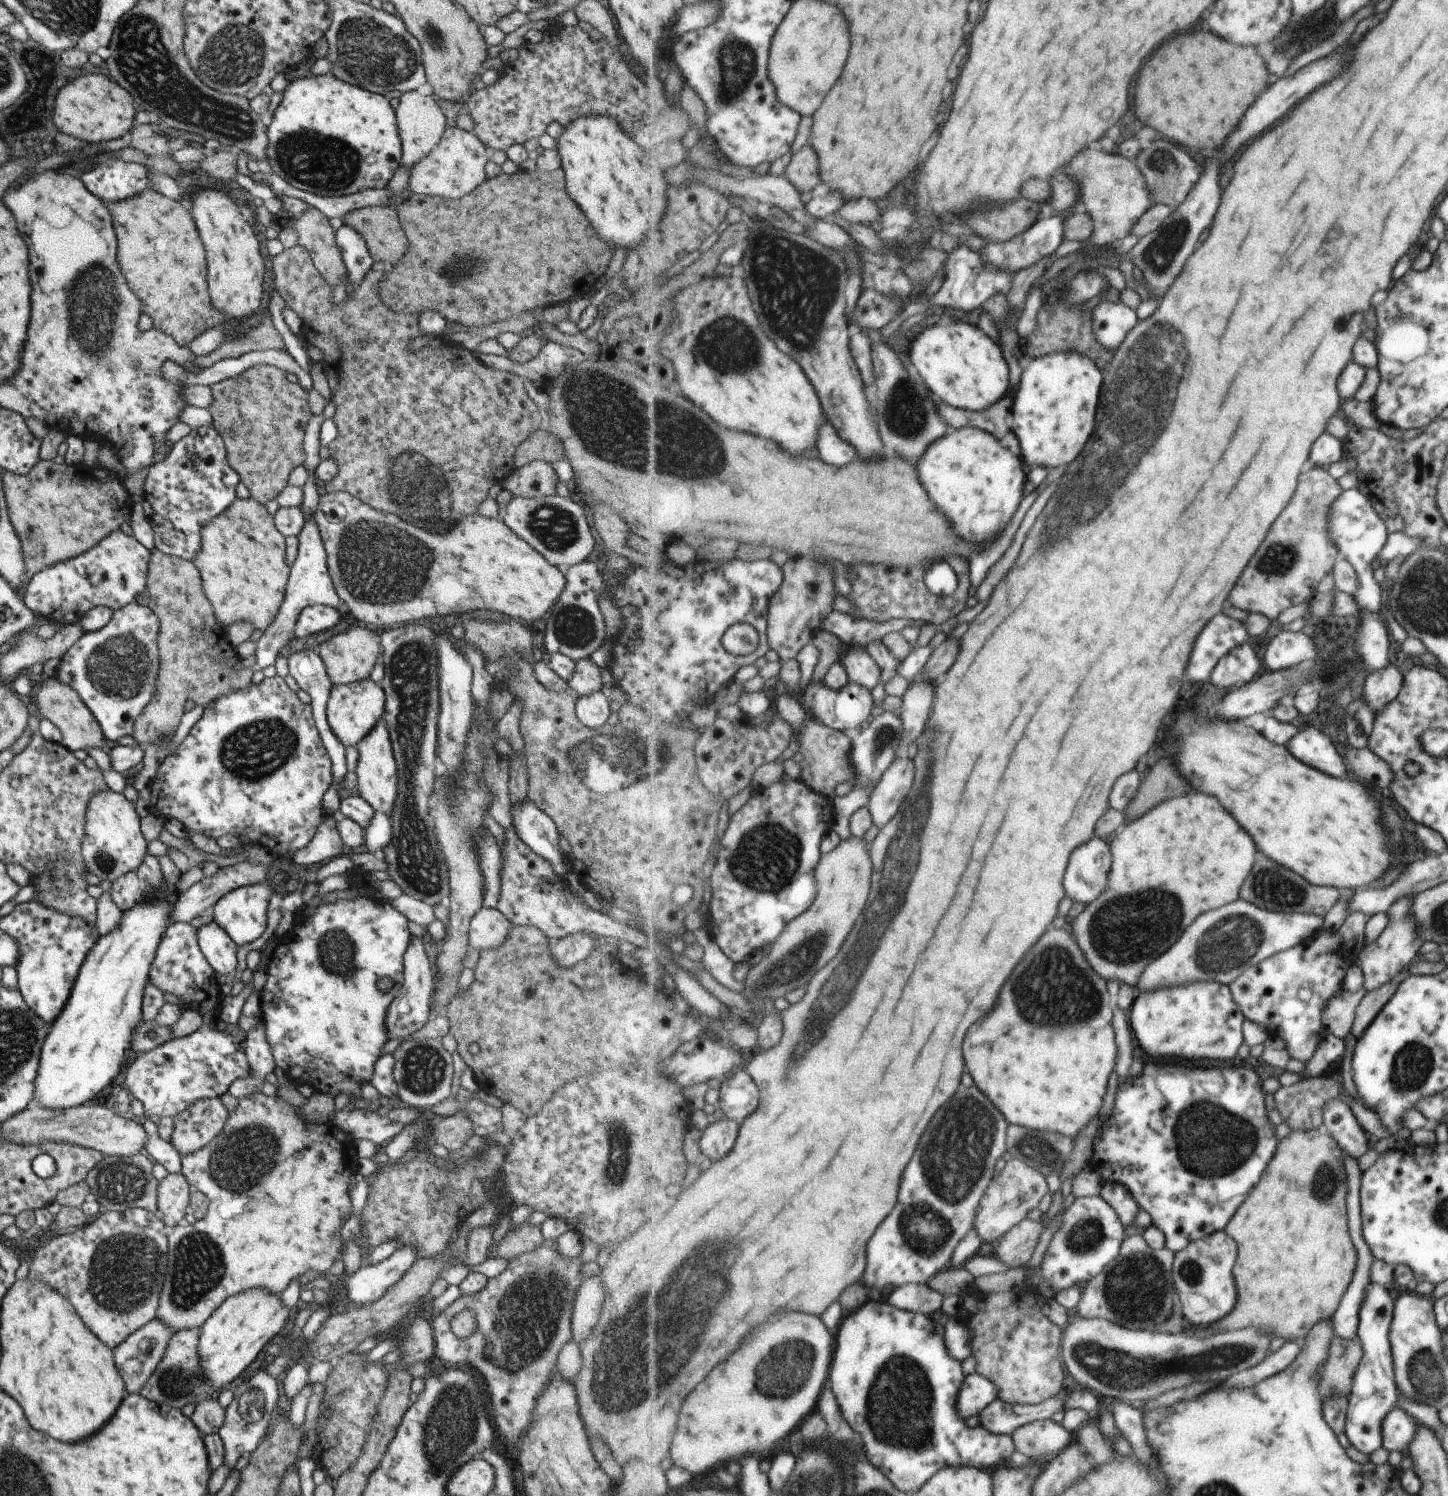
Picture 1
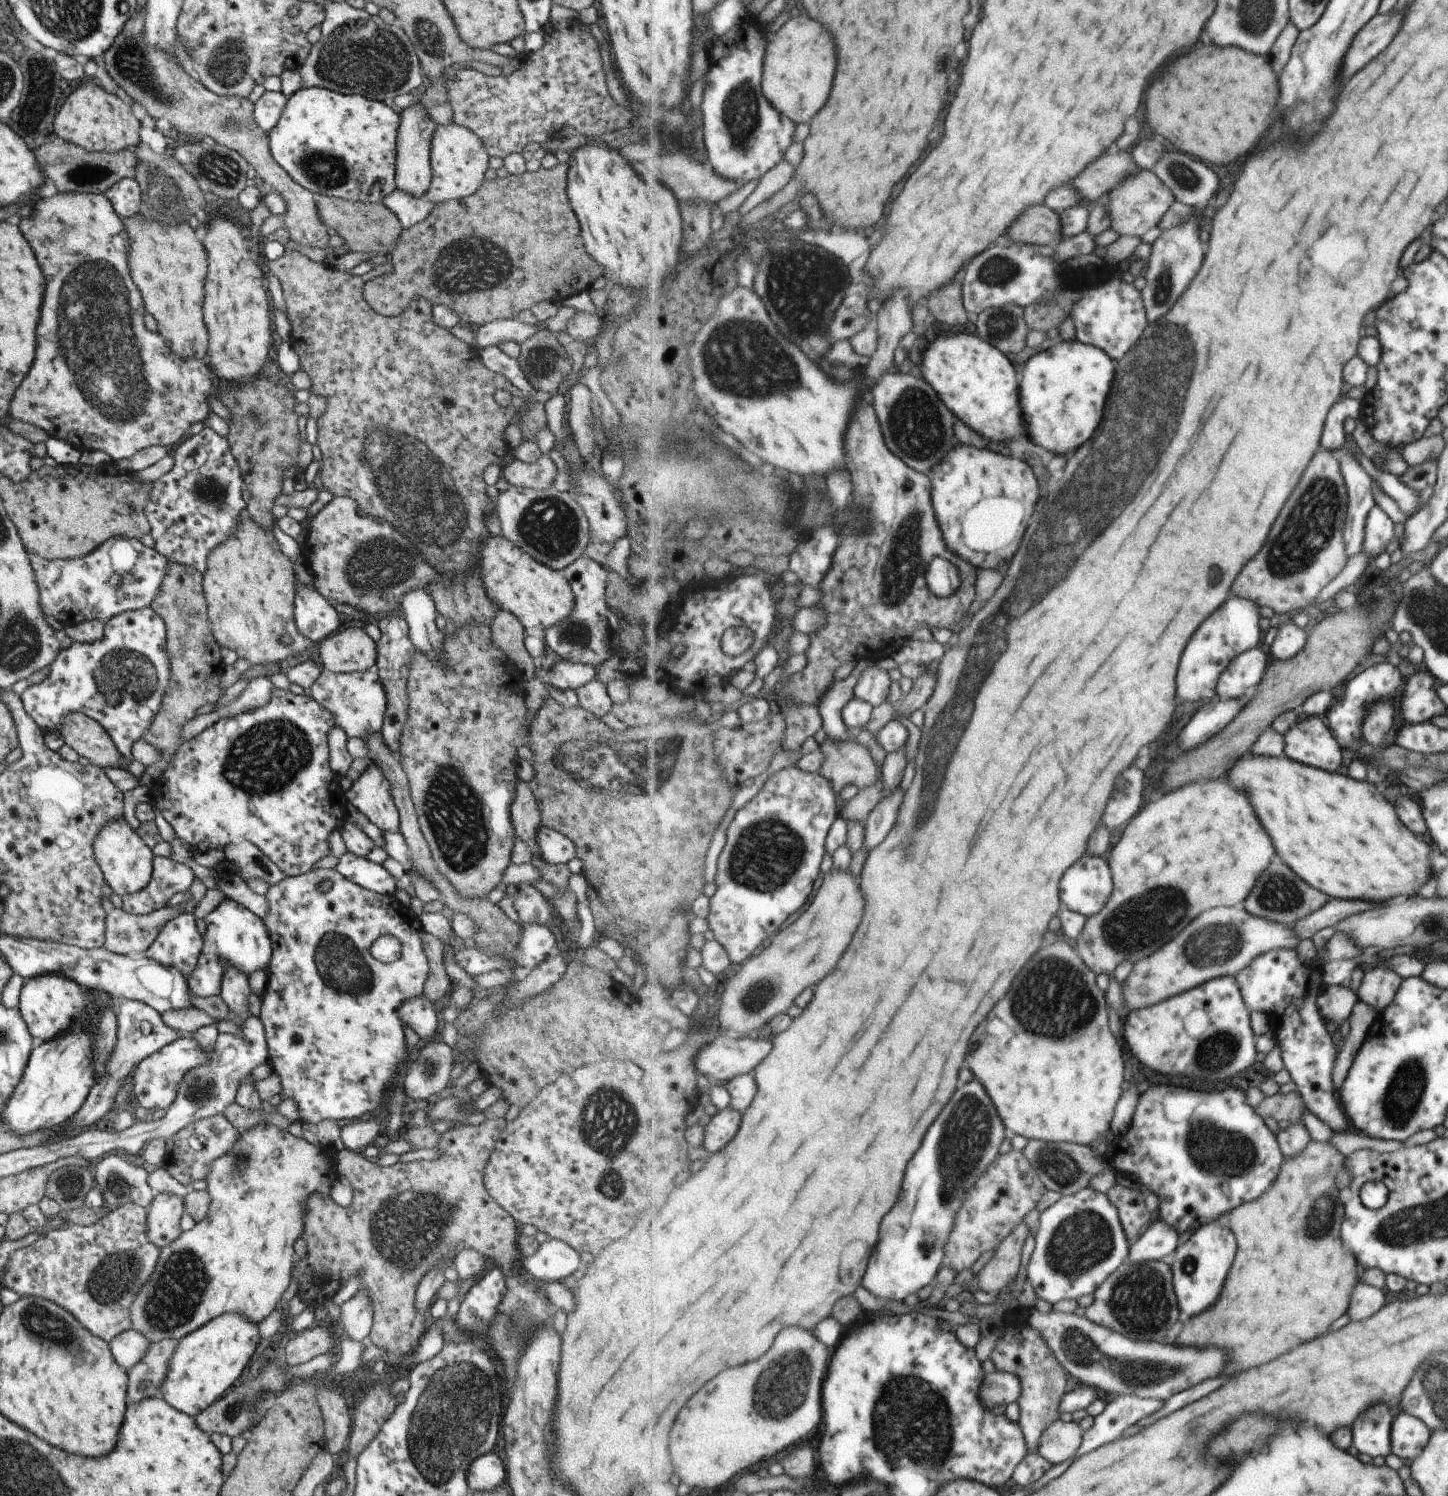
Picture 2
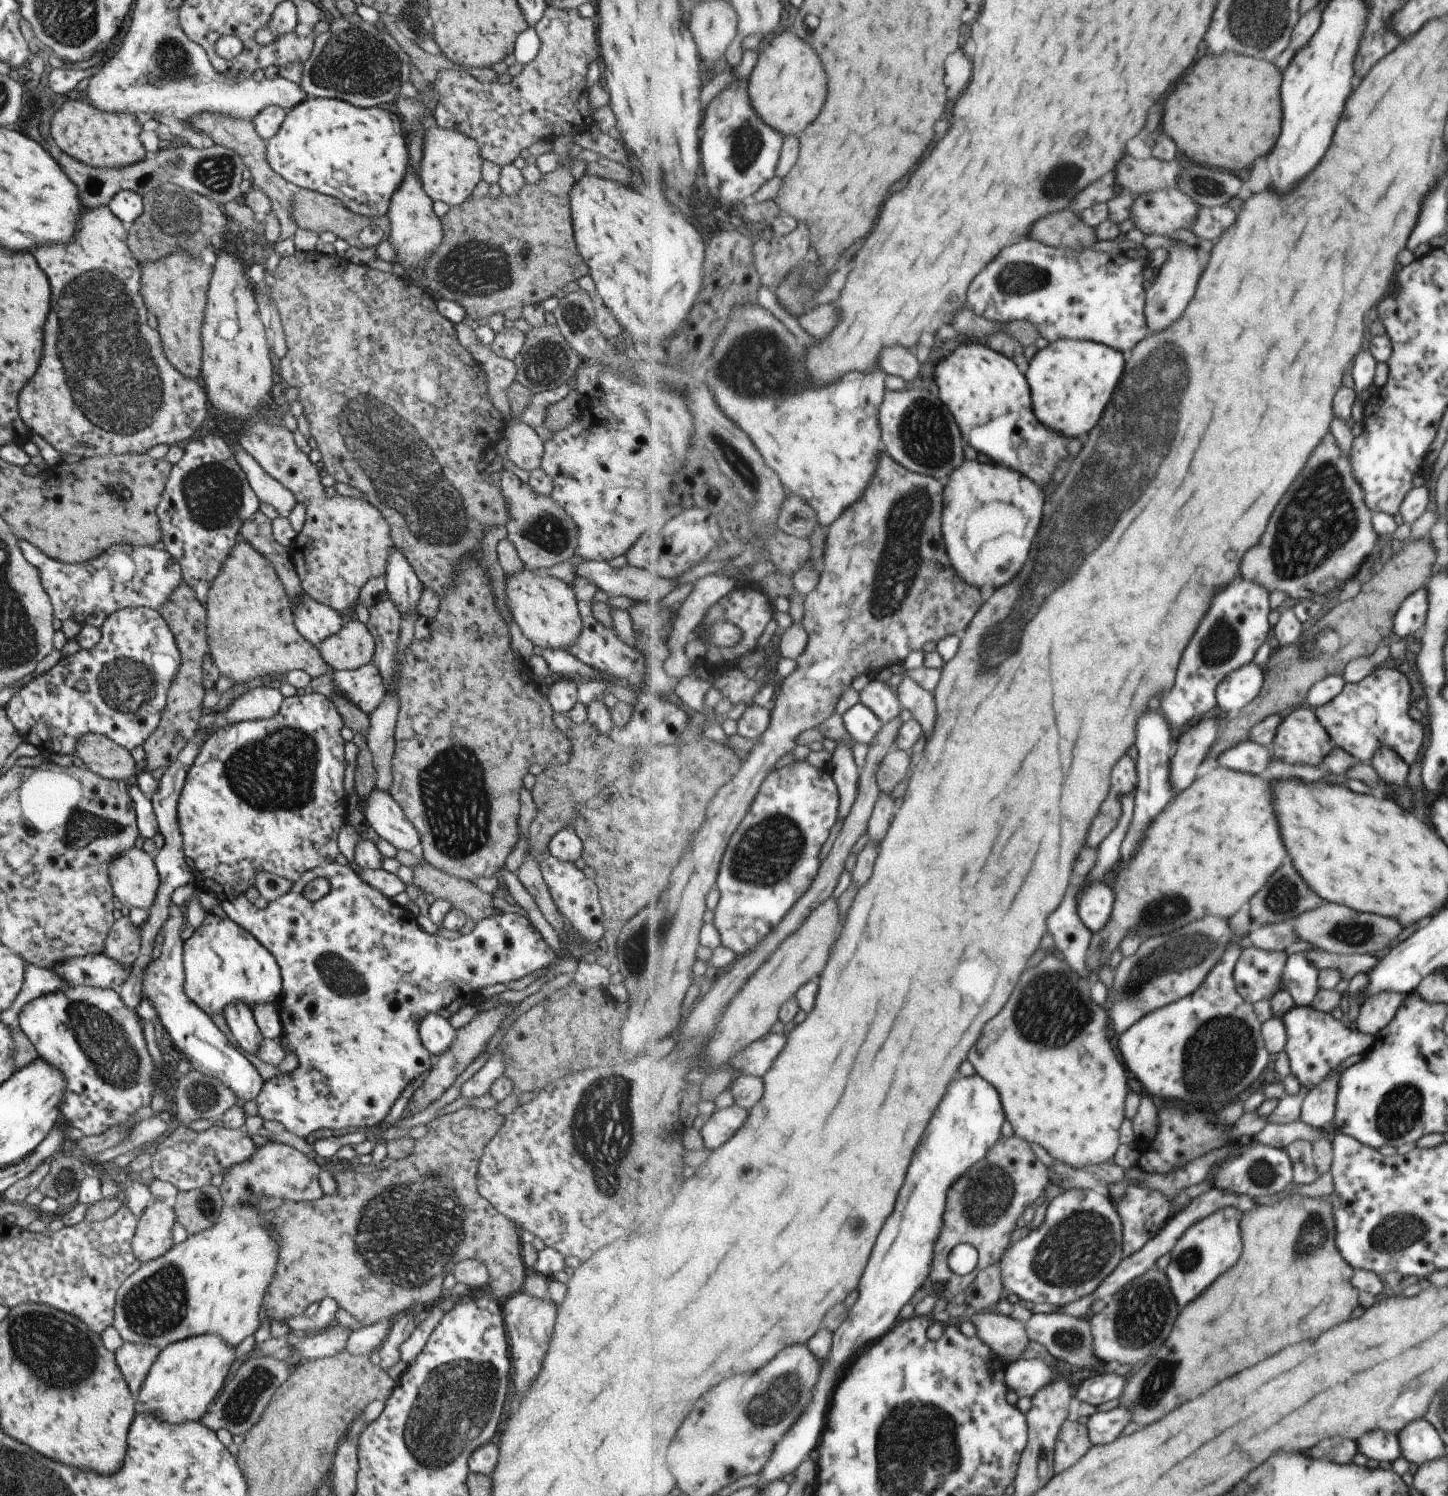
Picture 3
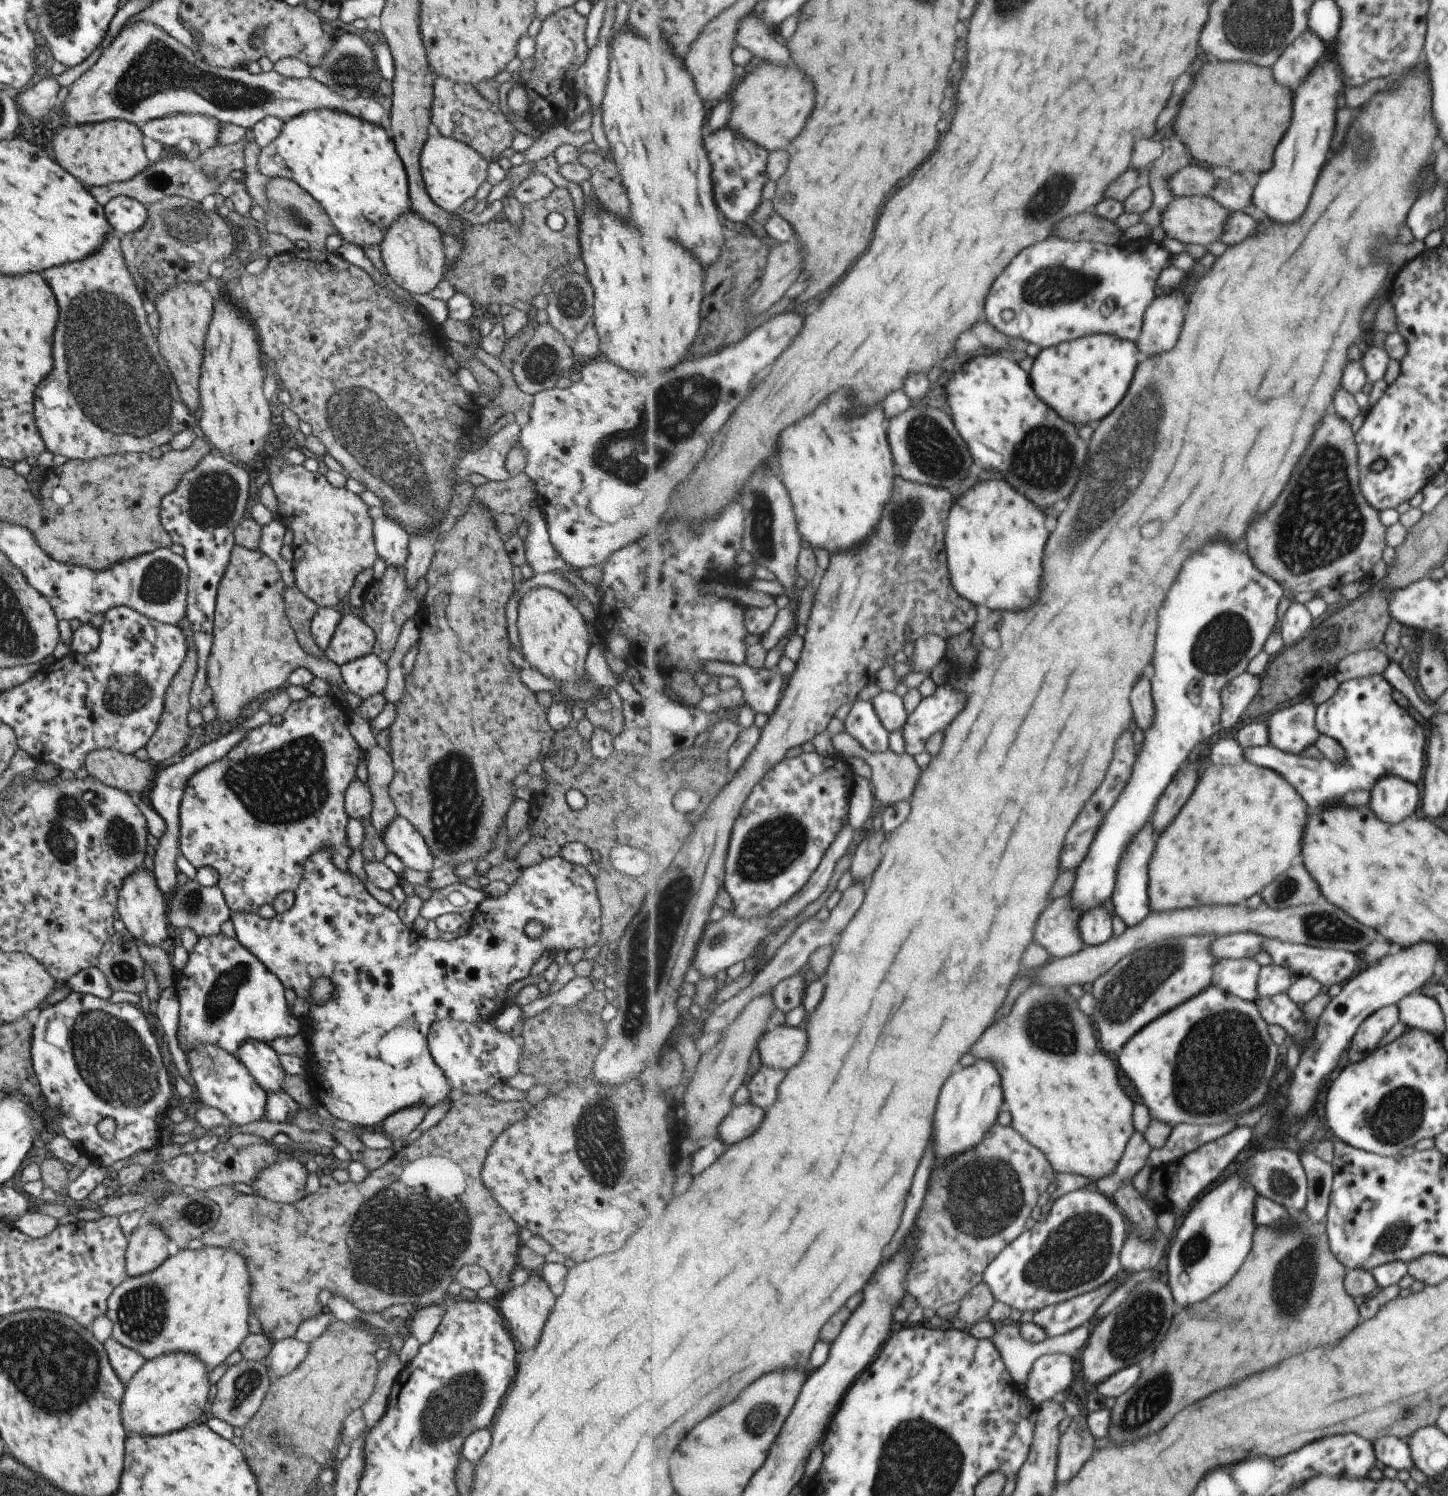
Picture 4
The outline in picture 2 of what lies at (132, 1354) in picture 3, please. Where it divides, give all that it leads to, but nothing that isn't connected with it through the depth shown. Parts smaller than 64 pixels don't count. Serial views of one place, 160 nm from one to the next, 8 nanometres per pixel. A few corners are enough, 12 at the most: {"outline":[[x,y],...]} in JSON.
{"outline":[[178,1342],[151,1343],[126,1372],[127,1403],[159,1397]]}

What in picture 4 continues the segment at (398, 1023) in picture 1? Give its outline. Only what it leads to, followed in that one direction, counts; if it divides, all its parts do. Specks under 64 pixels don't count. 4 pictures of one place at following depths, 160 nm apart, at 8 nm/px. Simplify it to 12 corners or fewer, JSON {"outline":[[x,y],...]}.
{"outline":[[486,1020],[430,1024],[433,1062],[460,1093],[519,1073],[520,1038]]}

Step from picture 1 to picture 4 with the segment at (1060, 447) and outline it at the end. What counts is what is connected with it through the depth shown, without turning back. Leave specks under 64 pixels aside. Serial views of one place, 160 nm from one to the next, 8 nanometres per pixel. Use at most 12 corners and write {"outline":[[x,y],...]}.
{"outline":[[1101,333],[1041,350],[1030,379],[1067,422],[1107,418],[1140,363]]}

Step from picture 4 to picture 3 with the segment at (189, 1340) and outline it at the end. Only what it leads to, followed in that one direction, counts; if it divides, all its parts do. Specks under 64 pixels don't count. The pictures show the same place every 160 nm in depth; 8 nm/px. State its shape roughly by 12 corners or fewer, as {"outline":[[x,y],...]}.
{"outline":[[266,1141],[211,1226],[141,1263],[112,1327],[156,1346],[259,1328],[278,1242],[250,1199],[312,1201],[317,1162]]}

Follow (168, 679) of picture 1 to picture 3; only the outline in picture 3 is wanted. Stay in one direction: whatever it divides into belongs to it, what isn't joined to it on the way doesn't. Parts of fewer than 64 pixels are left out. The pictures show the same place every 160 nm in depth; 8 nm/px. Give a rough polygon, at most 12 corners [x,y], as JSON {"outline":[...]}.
{"outline":[[182,580],[157,612],[180,663],[145,770],[167,767],[193,736],[209,654],[206,610]]}

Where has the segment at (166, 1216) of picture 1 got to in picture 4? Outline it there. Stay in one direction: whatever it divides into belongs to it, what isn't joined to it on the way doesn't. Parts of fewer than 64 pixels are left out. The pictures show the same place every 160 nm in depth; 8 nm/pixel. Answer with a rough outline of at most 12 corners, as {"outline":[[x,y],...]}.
{"outline":[[157,1223],[127,1239],[128,1277],[153,1270],[173,1251]]}

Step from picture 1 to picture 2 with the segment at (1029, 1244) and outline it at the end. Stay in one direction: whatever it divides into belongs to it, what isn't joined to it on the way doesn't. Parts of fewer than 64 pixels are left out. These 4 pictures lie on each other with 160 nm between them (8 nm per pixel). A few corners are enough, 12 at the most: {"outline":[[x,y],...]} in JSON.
{"outline":[[1017,1224],[981,1269],[979,1289],[996,1295],[1021,1268],[1029,1226]]}

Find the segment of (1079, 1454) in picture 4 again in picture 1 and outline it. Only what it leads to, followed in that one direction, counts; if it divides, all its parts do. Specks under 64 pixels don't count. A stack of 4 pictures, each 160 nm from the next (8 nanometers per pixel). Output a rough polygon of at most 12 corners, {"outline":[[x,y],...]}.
{"outline":[[1051,1419],[1020,1426],[1016,1451],[1047,1462],[1071,1444]]}

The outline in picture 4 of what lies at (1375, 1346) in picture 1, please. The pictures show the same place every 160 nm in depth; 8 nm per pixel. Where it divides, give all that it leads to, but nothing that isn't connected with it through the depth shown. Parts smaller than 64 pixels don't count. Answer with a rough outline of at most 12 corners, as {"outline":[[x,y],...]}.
{"outline":[[1383,1435],[1373,1441],[1374,1457],[1396,1471],[1412,1466],[1405,1440]]}

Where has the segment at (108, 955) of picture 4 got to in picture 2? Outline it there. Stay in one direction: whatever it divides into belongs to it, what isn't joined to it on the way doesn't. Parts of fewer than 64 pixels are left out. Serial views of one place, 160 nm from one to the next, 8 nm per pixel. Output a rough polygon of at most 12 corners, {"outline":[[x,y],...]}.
{"outline":[[193,897],[146,915],[104,914],[109,952],[144,951],[167,921],[192,914]]}

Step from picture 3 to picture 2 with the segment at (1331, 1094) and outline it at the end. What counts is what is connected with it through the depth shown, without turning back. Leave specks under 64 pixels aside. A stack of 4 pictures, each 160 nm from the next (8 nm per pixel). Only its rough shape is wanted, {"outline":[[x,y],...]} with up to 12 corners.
{"outline":[[1358,1000],[1347,1018],[1348,1033],[1335,1059],[1332,1091],[1343,1082],[1379,1009]]}

